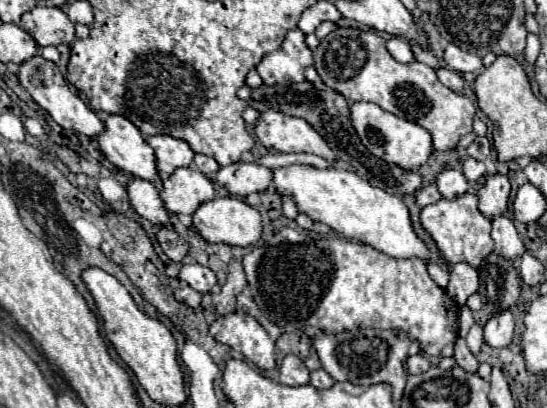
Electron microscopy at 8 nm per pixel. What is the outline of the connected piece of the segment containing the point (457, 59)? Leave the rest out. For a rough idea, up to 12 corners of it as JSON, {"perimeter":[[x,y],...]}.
{"perimeter":[[445,48],[443,60],[461,74],[477,72],[483,62],[477,54],[457,48]]}

